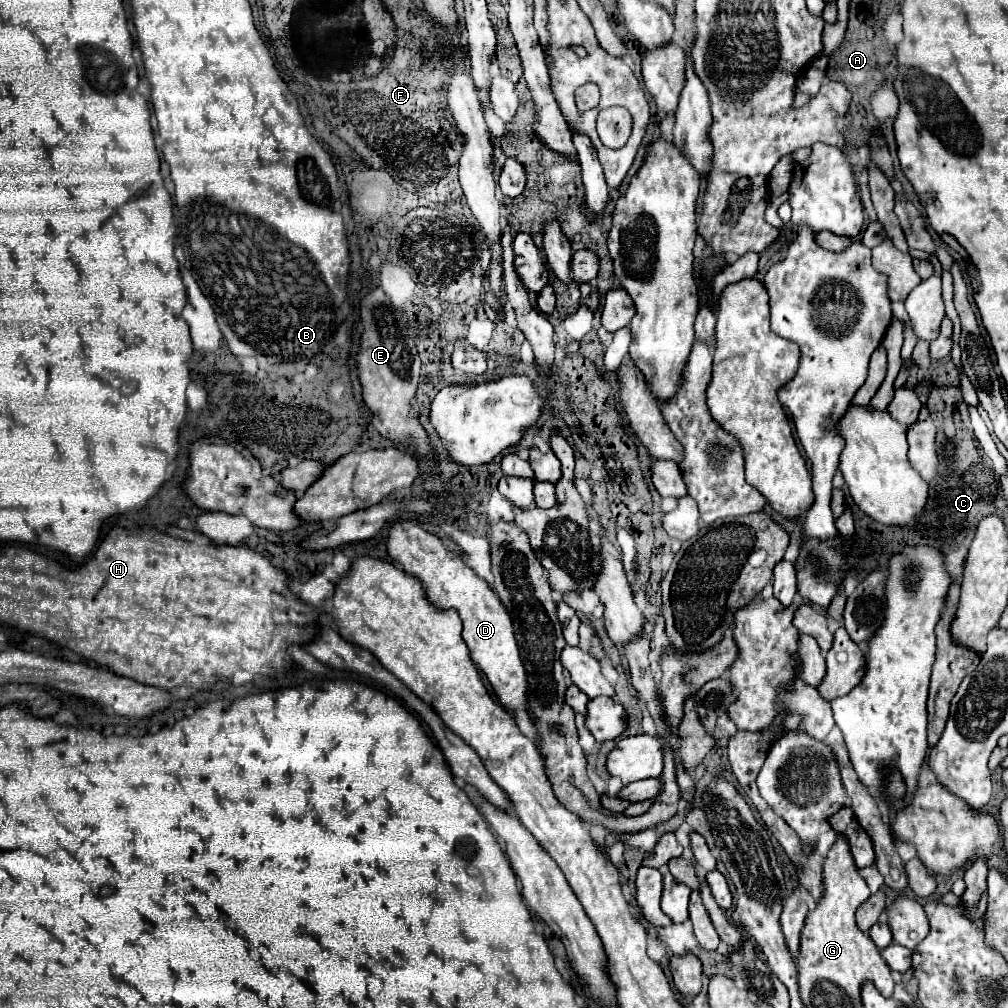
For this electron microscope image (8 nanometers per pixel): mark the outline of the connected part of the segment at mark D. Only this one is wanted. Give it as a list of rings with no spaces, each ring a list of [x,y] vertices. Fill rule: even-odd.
[[[410,519],[394,521],[388,529],[386,537],[388,555],[410,575],[418,577],[426,589],[428,599],[438,609],[456,609],[462,619],[462,639],[470,649],[470,657],[474,665],[488,677],[496,697],[508,711],[516,711],[518,707],[526,709],[526,671],[522,667],[520,651],[514,639],[512,619],[498,599],[498,595],[488,587],[484,579],[480,579],[460,555],[450,553],[440,537],[428,533],[418,523]]]

